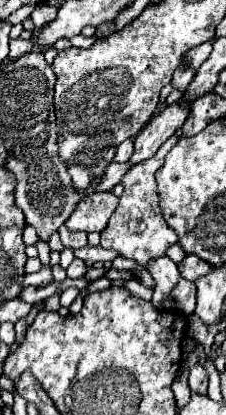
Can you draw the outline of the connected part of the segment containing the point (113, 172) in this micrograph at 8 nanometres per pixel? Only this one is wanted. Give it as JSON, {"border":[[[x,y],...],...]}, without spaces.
{"border":[[[126,161],[126,163],[110,163],[110,165],[106,167],[106,173],[104,173],[102,183],[98,185],[98,191],[110,191],[116,183],[122,181],[122,175],[124,175],[128,169],[130,169],[130,163],[128,163],[128,161]]]}

